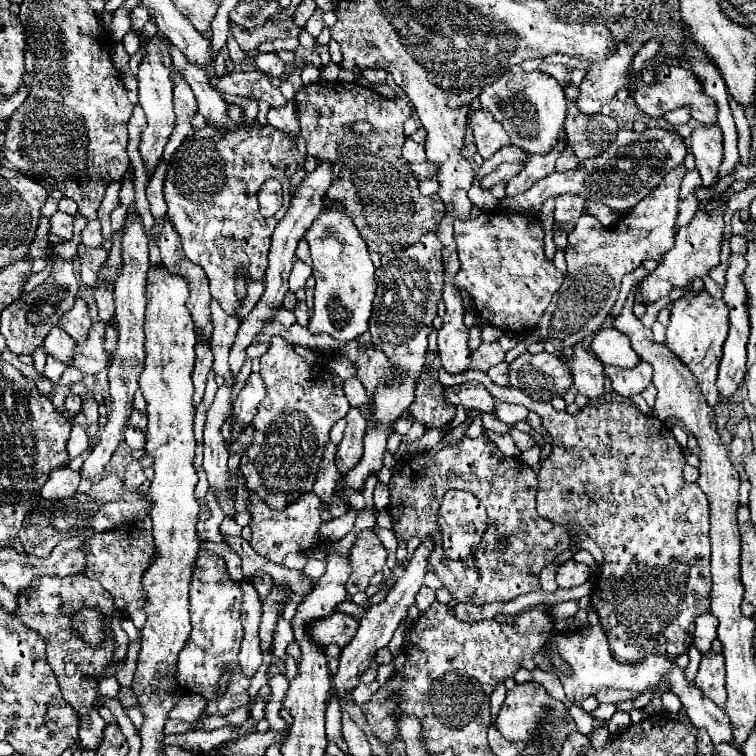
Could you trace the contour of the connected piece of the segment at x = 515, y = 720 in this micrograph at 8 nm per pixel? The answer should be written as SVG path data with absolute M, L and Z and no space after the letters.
M522 683L516 685L506 693L506 701L496 717L496 727L502 733L504 739L514 743L534 743L536 737L542 737L544 733L550 733L552 729L560 729L568 723L568 707L546 693L546 689L540 683Z

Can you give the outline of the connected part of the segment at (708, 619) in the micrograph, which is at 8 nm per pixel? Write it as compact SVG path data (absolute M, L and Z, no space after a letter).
M712 613L700 615L696 619L696 635L694 635L694 645L700 653L710 651L712 641L716 639L716 627L718 627L718 619Z

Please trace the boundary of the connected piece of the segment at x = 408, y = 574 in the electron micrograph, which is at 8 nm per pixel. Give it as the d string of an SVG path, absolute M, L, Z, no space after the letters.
M422 541L420 547L416 549L414 557L410 559L404 575L396 581L396 585L388 591L386 599L374 607L368 607L368 611L364 613L364 617L360 619L360 627L358 627L358 633L354 635L354 639L342 649L342 655L340 655L340 667L338 667L338 673L334 677L334 691L340 695L340 693L346 693L350 689L354 689L358 683L360 683L360 675L370 667L370 663L374 661L374 655L378 649L386 647L396 631L396 627L400 625L402 619L406 619L408 615L408 609L410 605L414 605L414 597L418 593L418 589L422 587L422 581L424 581L424 575L426 575L426 559L430 555L434 547L434 541Z

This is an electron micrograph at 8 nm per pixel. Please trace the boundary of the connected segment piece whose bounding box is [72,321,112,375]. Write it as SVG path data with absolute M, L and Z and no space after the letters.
M96 321L90 329L88 343L84 347L78 345L74 351L72 365L82 369L84 375L96 375L96 373L104 371L106 367L110 367L112 355L104 347L104 333L106 333L106 323Z

